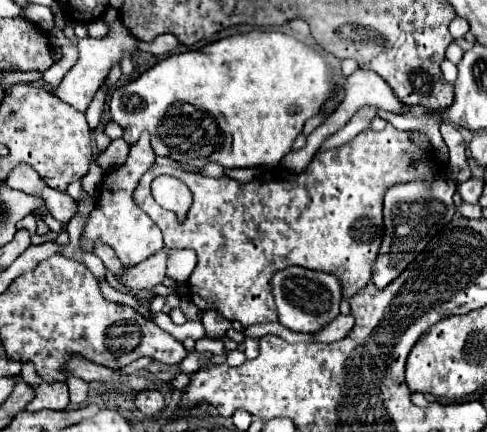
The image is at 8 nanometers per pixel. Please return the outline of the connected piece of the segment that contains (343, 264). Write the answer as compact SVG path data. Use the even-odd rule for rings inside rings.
M391 123L387 129L373 131L367 129L359 133L353 141L337 147L315 153L311 163L301 173L291 173L283 167L267 169L250 183L239 183L229 177L205 177L195 173L185 173L175 167L151 167L139 181L135 189L135 203L153 219L153 223L163 231L165 247L169 249L193 249L197 253L197 265L187 281L191 301L201 309L217 309L225 319L239 321L249 327L255 323L273 323L277 321L277 307L271 291L273 273L299 265L305 269L329 271L341 279L343 297L355 295L371 281L371 267L375 263L381 237L383 237L383 193L397 183L413 181L421 175L433 175L439 169L437 159L417 147L409 133L397 131ZM159 175L171 175L181 179L193 193L191 211L183 221L177 219L173 211L165 211L151 195L151 183ZM241 215L255 215L255 235L247 237L241 231Z

